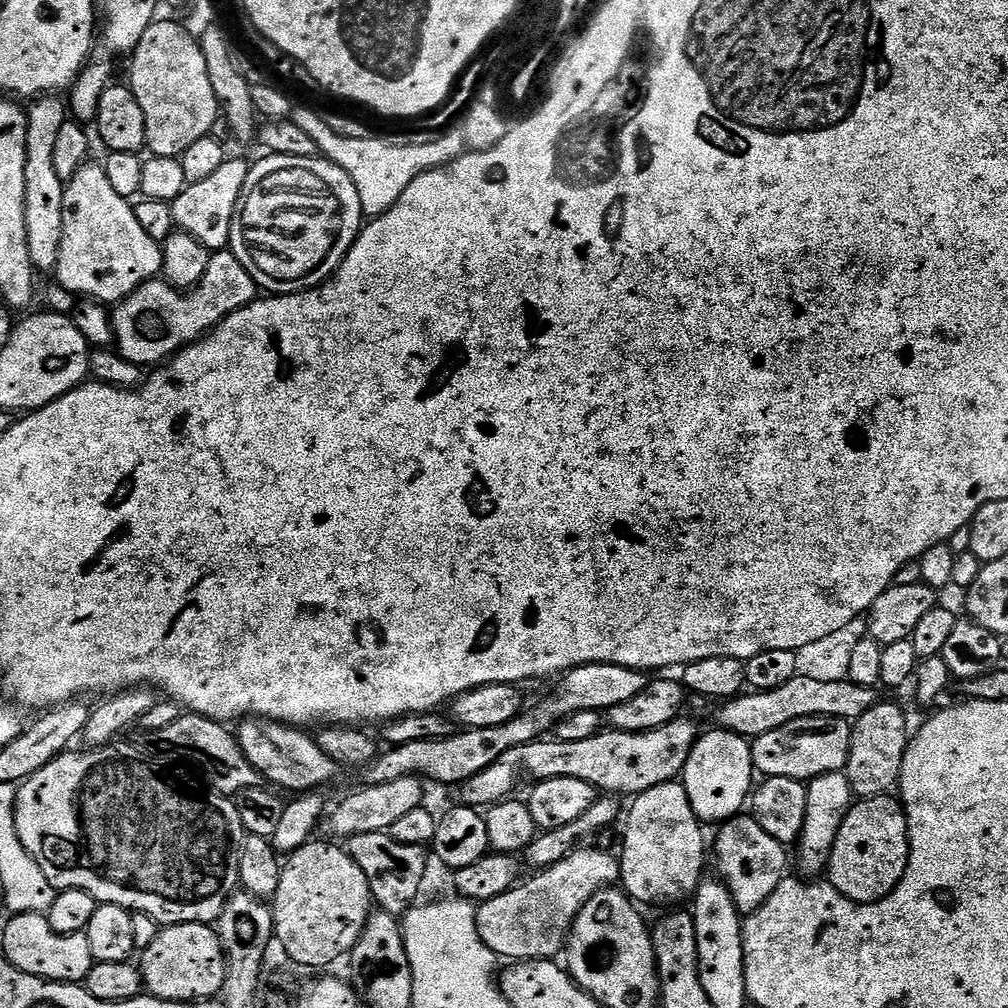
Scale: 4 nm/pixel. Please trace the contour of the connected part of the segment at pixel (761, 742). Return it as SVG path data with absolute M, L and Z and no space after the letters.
M825 716L802 718L778 730L770 730L770 734L755 737L751 741L752 766L757 773L764 772L760 774L765 777L781 776L811 782L817 776L847 769L851 741L852 724L847 720Z

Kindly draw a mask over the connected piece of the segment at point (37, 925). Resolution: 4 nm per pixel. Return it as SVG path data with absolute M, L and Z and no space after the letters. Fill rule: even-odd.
M21 912L11 919L4 928L2 956L15 968L43 980L59 980L65 984L80 984L90 974L94 961L84 932L58 934L50 926L47 915L39 912Z

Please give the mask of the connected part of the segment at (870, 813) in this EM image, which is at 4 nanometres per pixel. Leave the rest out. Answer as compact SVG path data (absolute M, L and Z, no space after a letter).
M895 795L860 798L838 830L826 869L827 879L855 904L886 898L903 878L908 865L908 815Z

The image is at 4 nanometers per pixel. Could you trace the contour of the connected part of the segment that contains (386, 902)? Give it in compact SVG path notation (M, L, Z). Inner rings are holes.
M375 832L347 837L346 851L354 858L354 862L358 862L362 874L366 874L366 882L377 909L400 918L417 903L416 895L428 872L429 853L425 845L406 846L406 842L394 842L394 838L387 832Z

